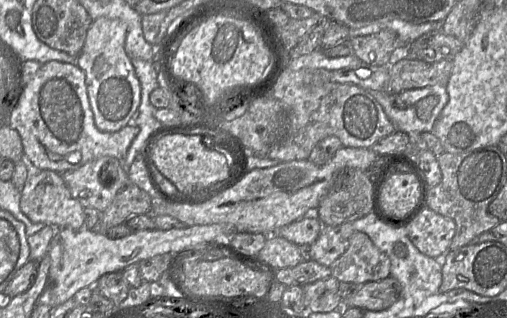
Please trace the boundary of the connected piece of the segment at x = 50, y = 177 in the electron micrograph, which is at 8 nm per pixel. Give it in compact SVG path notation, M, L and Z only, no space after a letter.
M29 162L28 177L21 190L20 208L33 222L42 222L59 228L79 230L85 222L84 207L72 197L61 174L52 170L33 169Z

